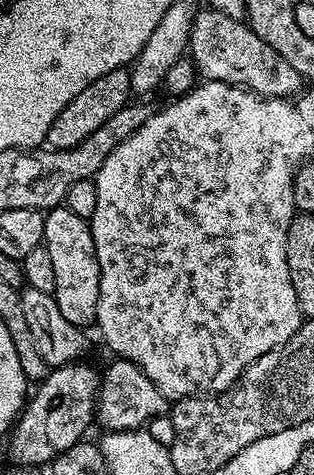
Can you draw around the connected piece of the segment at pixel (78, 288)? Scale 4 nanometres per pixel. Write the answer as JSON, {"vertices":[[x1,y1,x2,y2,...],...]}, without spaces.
{"vertices":[[58,205,45,215,45,242,47,253,51,253,51,262,55,269,55,289,51,293,59,305,66,321,82,329,96,324,99,305,99,257,95,253,95,241,90,220,71,213,64,205]]}

